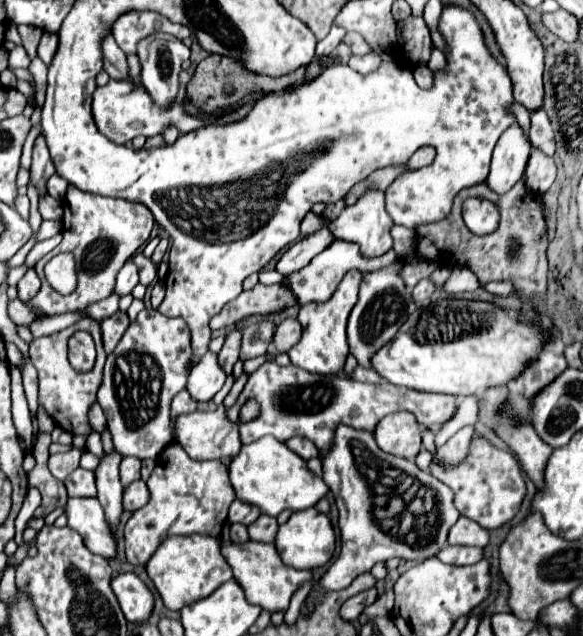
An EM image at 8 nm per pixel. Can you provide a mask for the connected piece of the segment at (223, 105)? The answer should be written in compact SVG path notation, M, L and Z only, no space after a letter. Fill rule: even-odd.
M209 55L205 61L199 63L193 79L189 81L187 85L187 95L193 99L193 103L205 111L205 113L221 113L221 111L227 111L239 103L243 103L243 99L247 99L249 95L257 95L257 93L269 93L269 91L281 91L285 89L287 85L295 83L297 79L301 79L307 71L307 65L297 69L295 73L289 73L285 77L279 77L279 79L273 79L273 77L261 77L261 75L255 75L255 73L249 73L245 71L239 63L235 63L233 59L227 59L227 57L221 57L221 55ZM231 85L233 89L233 97L227 97L225 93L225 87Z

